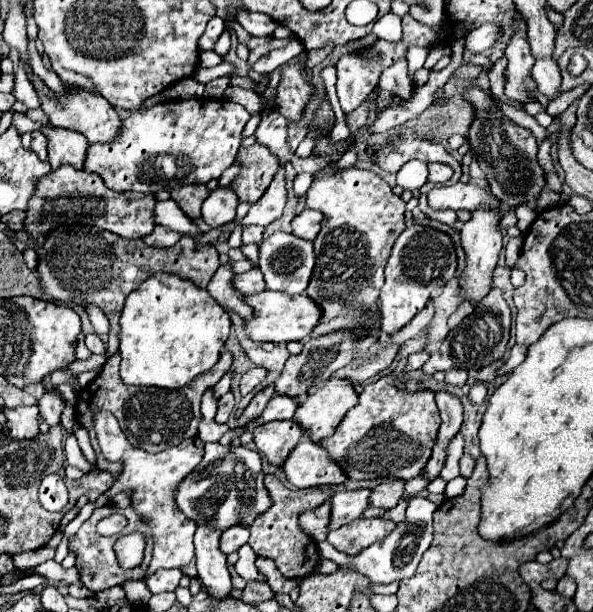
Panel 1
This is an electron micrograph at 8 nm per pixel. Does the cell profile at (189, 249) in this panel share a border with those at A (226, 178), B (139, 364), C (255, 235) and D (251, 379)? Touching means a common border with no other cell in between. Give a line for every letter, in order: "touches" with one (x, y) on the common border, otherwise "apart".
A: apart
B: touches (139, 286)
C: apart
D: apart

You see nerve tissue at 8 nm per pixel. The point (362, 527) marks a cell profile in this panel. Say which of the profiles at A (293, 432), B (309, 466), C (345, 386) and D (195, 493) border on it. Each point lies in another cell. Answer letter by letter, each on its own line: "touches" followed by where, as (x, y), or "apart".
A: apart
B: apart
C: apart
D: apart

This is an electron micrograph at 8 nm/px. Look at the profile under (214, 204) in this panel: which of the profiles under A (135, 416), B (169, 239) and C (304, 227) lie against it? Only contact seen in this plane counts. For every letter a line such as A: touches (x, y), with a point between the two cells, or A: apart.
A: apart
B: apart
C: apart

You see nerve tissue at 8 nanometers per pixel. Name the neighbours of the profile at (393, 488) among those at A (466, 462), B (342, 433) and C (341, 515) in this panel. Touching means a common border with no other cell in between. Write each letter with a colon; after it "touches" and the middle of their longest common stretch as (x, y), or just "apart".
A: apart
B: touches (397, 479)
C: touches (369, 497)

